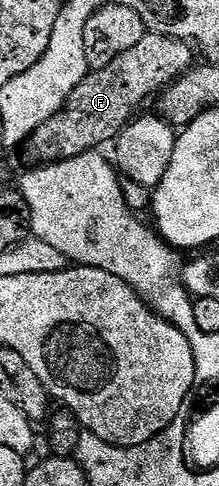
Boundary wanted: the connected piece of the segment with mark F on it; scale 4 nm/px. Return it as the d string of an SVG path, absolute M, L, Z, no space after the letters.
M148 32L134 48L128 48L125 52L121 52L121 56L117 56L117 60L105 64L105 68L88 72L81 80L81 84L77 84L77 88L73 88L73 92L67 97L66 104L53 117L45 120L38 128L31 131L29 147L31 146L31 154L36 158L36 163L61 162L64 158L76 158L82 154L98 151L103 148L99 146L105 145L106 142L107 145L114 143L119 133L140 113L139 105L146 98L154 99L172 82L176 82L181 75L191 69L193 65L191 50L192 47L179 38Z

